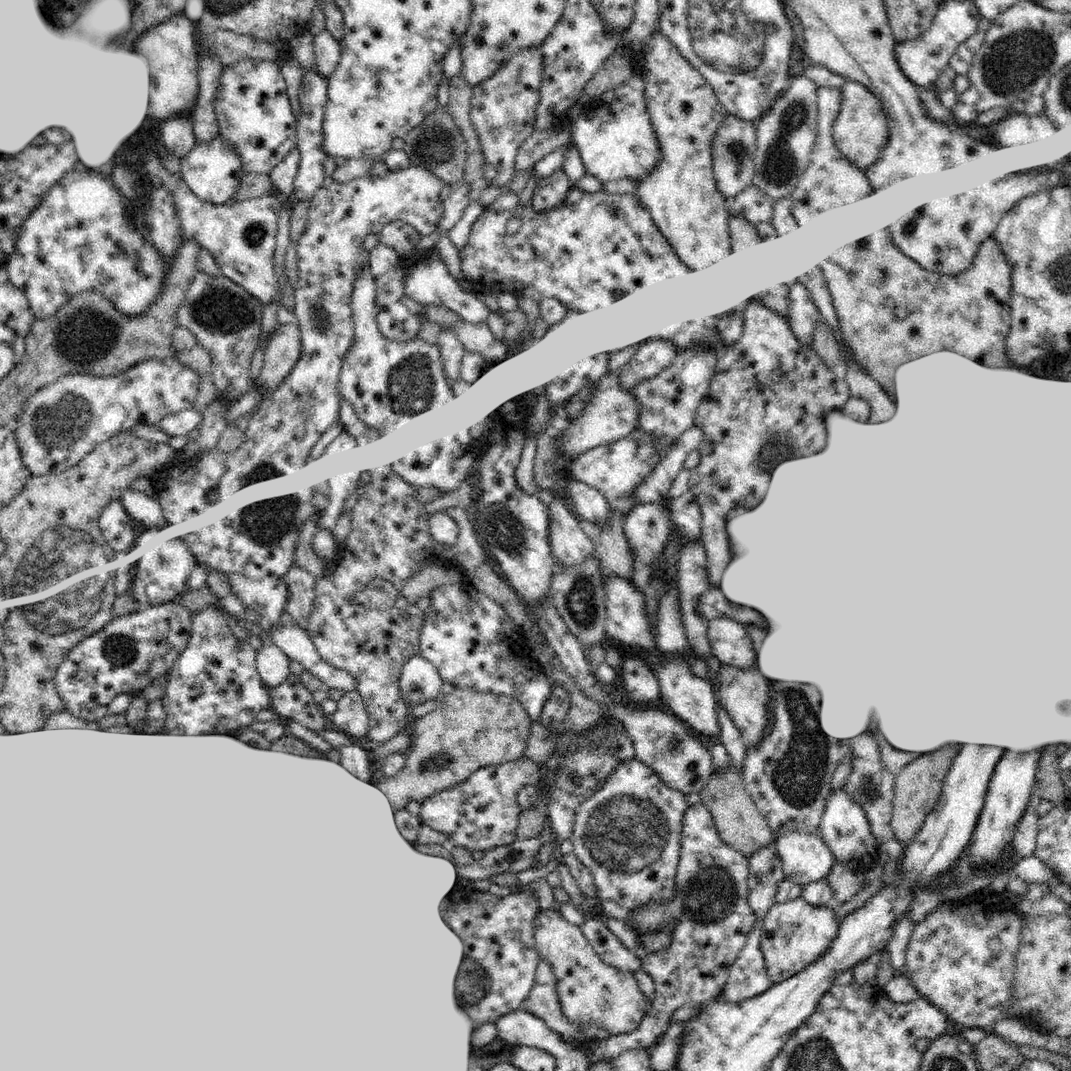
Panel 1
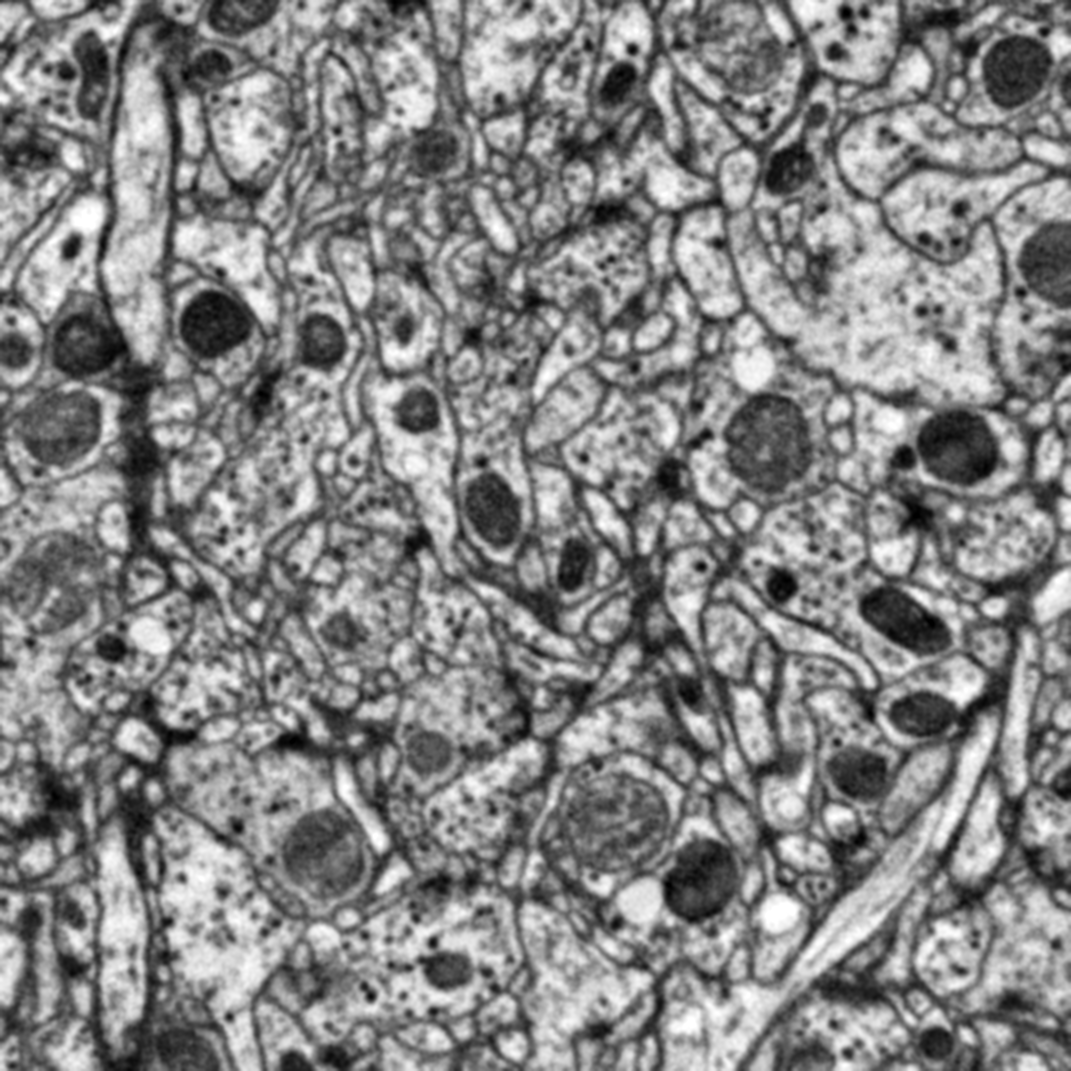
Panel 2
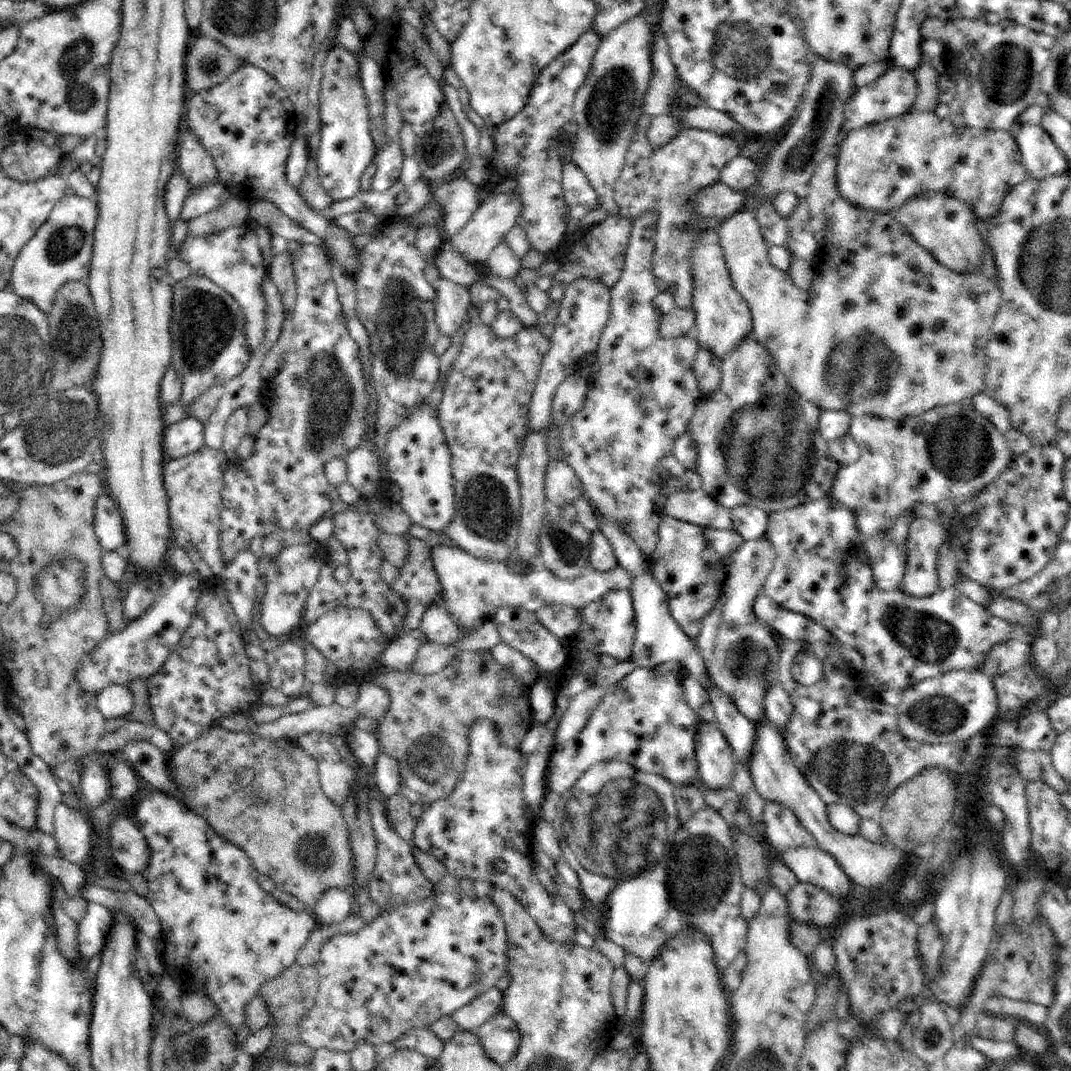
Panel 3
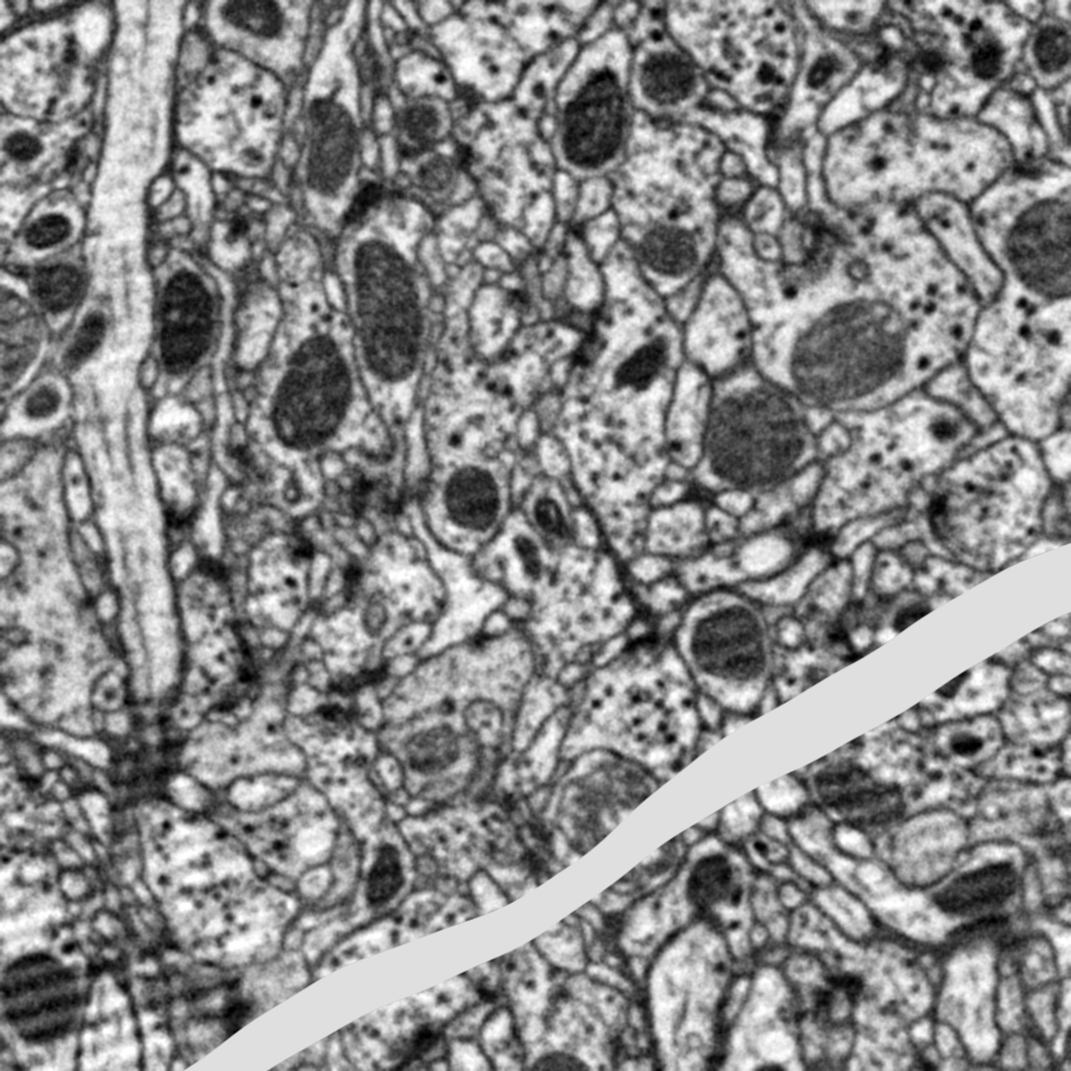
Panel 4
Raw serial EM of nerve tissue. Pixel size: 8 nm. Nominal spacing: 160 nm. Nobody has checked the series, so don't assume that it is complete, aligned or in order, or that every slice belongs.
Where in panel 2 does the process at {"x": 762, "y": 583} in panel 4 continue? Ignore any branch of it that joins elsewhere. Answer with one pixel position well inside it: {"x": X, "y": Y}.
{"x": 792, "y": 636}

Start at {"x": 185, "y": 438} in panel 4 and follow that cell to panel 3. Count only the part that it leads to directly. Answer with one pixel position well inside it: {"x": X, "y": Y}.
{"x": 186, "y": 438}

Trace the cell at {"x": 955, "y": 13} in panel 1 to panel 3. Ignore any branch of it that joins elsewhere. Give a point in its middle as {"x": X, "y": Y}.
{"x": 895, "y": 93}

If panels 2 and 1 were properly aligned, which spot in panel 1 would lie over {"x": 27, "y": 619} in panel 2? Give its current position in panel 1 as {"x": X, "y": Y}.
{"x": 28, "y": 622}

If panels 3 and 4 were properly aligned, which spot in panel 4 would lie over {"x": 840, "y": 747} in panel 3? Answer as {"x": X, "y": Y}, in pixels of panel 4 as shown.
{"x": 855, "y": 773}

